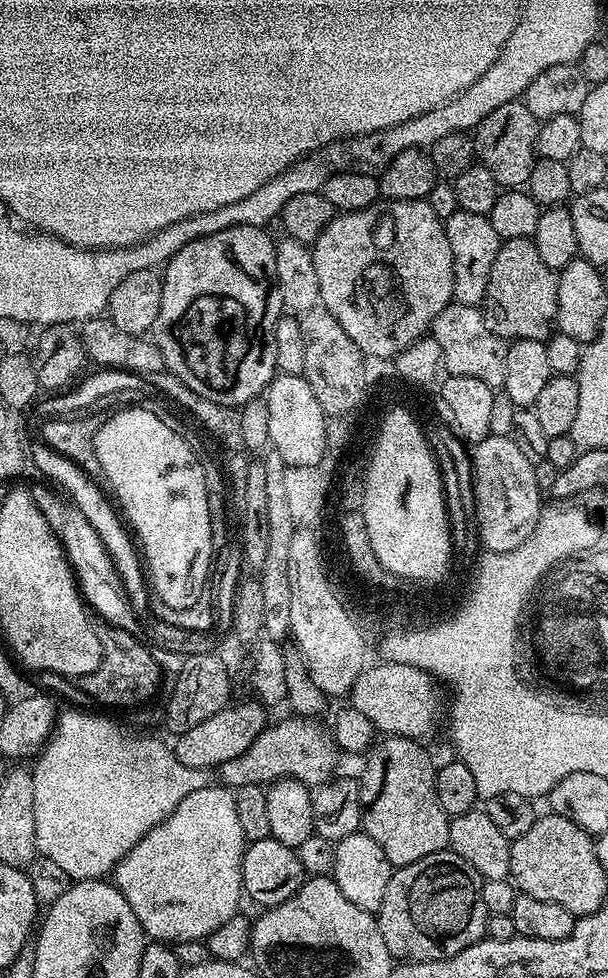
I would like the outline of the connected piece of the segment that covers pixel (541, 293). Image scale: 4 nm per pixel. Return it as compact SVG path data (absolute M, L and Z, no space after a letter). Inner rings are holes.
M514 238L501 243L498 258L494 258L494 266L490 266L490 282L486 286L482 311L486 318L486 326L505 342L513 340L543 340L547 341L553 331L558 314L558 282L557 273L542 257L538 255L535 239Z

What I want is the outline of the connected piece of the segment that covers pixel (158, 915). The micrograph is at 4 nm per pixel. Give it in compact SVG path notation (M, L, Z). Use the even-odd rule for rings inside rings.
M223 786L199 788L194 794L186 794L161 824L150 829L116 863L114 883L122 898L130 902L130 910L134 910L138 922L153 941L172 944L187 940L207 941L208 935L218 930L222 922L230 922L230 918L237 915L239 908L236 907L242 901L244 891L242 862L245 847L235 795Z

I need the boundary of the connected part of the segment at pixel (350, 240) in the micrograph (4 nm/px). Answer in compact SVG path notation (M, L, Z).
M381 198L368 208L333 215L311 250L318 274L320 304L338 318L338 326L350 334L365 357L396 357L425 335L434 318L442 314L446 305L453 303L454 254L450 250L450 238L446 238L444 221L430 210L427 200Z

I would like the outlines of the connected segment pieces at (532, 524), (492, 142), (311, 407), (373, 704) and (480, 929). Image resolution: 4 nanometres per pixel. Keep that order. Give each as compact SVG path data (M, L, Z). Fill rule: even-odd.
M512 436L486 437L472 449L472 484L470 480L470 496L476 499L474 508L474 532L480 535L483 546L489 552L506 552L522 546L536 527L542 511L542 493L535 477L534 463L526 458L523 447Z
M523 99L506 102L506 106L498 106L492 114L486 114L482 122L474 130L476 154L479 163L494 174L496 183L504 190L516 190L527 185L530 170L534 170L537 162L536 139L540 133L541 121L524 105Z
M277 374L268 383L266 399L270 410L269 445L284 459L289 469L309 470L316 465L318 446L324 440L324 427L318 423L323 413L314 390L310 390L310 382L304 375Z
M381 662L365 667L358 674L350 693L350 706L364 714L377 733L388 736L409 736L423 741L436 728L436 719L441 719L440 692L434 677L413 665Z
M445 850L418 858L418 862L393 871L390 886L386 886L386 898L378 913L378 923L386 950L390 950L392 957L400 962L415 962L445 960L466 950L471 944L477 944L485 939L489 917L486 902L482 902L482 881L474 866L470 866L470 862L466 862L458 853Z

